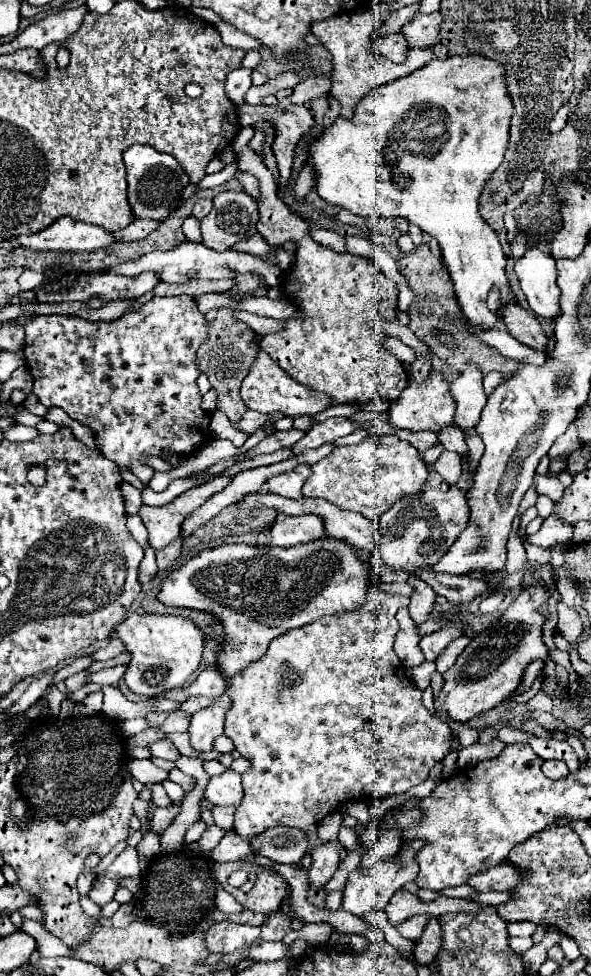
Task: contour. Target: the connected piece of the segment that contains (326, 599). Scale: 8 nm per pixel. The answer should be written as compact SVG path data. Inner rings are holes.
M321 537L315 541L307 541L289 549L281 547L261 547L261 545L219 545L213 549L205 549L199 555L191 557L185 565L171 571L169 577L161 581L157 599L167 607L185 607L209 613L219 619L223 625L223 637L221 637L221 649L217 653L217 669L221 677L225 679L225 691L215 699L213 705L209 705L203 711L197 711L189 725L191 745L197 751L213 751L215 737L223 735L223 723L225 713L231 707L231 699L227 695L227 687L231 683L231 677L247 669L253 661L261 659L273 639L279 635L309 625L315 619L321 619L325 615L339 615L339 613L351 613L361 609L367 603L367 595L373 589L371 583L371 569L365 559L355 555L355 547L343 539L335 537Z

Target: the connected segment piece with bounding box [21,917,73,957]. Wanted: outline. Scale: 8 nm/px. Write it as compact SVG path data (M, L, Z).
M23 917L21 929L35 937L35 941L37 941L37 945L39 945L37 949L39 949L39 955L41 955L41 957L73 957L71 949L69 949L61 939L57 939L57 937L51 935L49 931L45 931L45 927L41 927L41 923Z

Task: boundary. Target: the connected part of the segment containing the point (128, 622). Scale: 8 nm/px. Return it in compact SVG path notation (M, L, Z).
M131 613L123 623L115 627L115 633L123 641L125 651L131 655L127 671L123 675L131 693L155 697L163 691L183 687L189 675L195 673L201 663L201 631L183 617Z

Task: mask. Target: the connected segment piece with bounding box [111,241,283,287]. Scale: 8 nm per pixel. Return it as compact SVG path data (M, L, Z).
M185 241L169 251L151 251L149 255L143 255L141 259L135 259L133 263L121 263L117 267L113 267L111 271L119 271L121 275L137 275L137 271L157 271L161 275L163 283L185 283L189 279L229 279L231 275L237 273L253 273L257 275L263 283L267 283L269 287L281 285L283 283L283 271L279 267L273 267L269 263L265 263L263 259L249 255L249 253L241 253L241 251L209 251L209 247L201 245L201 243L191 243Z

